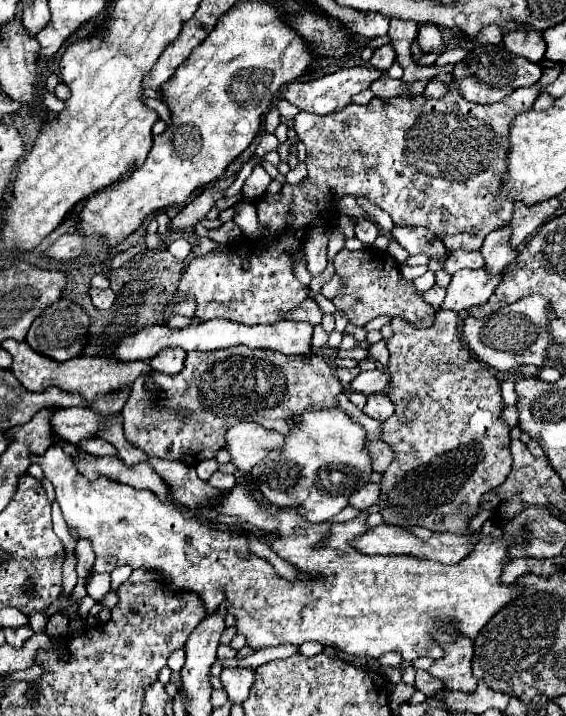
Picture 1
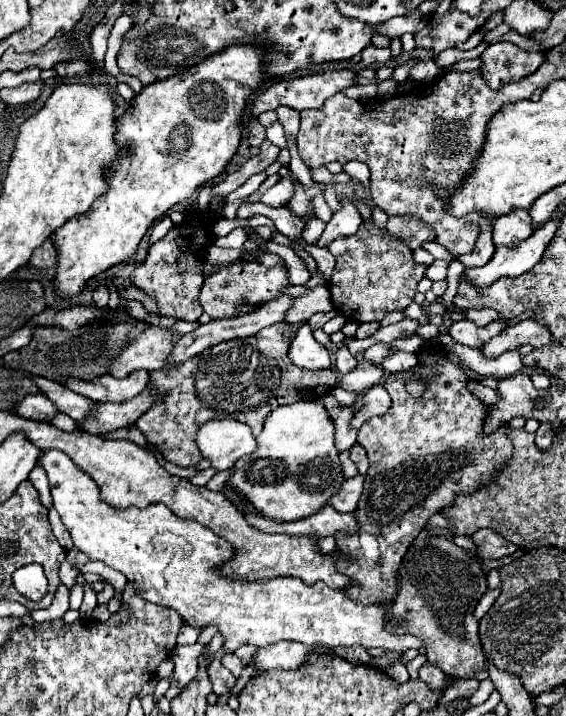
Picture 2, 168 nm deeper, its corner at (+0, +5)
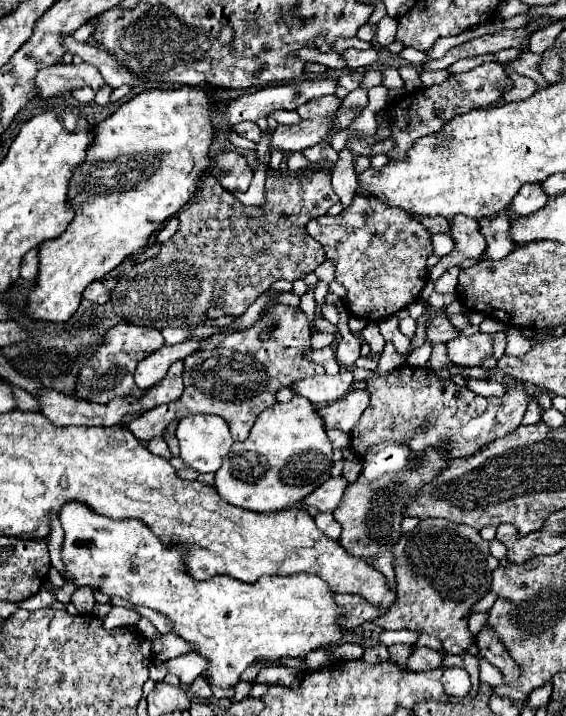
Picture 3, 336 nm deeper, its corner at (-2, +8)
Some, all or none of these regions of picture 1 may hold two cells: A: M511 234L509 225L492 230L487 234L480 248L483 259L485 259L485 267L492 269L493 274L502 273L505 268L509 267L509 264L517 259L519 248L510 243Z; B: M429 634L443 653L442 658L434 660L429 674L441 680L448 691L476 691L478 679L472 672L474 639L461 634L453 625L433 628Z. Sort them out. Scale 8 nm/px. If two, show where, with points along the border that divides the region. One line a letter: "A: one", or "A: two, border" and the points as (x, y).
A: one
B: one

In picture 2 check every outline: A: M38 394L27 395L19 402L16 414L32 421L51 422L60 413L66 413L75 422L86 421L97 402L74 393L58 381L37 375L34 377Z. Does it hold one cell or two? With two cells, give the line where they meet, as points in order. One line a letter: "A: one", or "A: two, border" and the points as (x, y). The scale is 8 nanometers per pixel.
A: two, border (38, 392), (42, 393), (60, 412)

